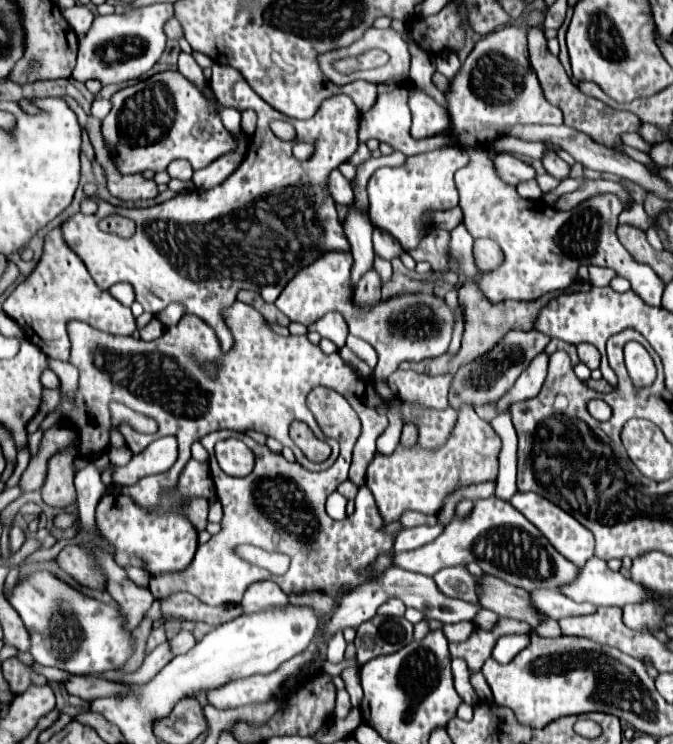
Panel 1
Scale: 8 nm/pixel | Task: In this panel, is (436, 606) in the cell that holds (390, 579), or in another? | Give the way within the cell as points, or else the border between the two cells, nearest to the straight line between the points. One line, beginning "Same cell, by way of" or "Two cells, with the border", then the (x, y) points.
Same cell, by way of (401, 581), (414, 590), (431, 598)

